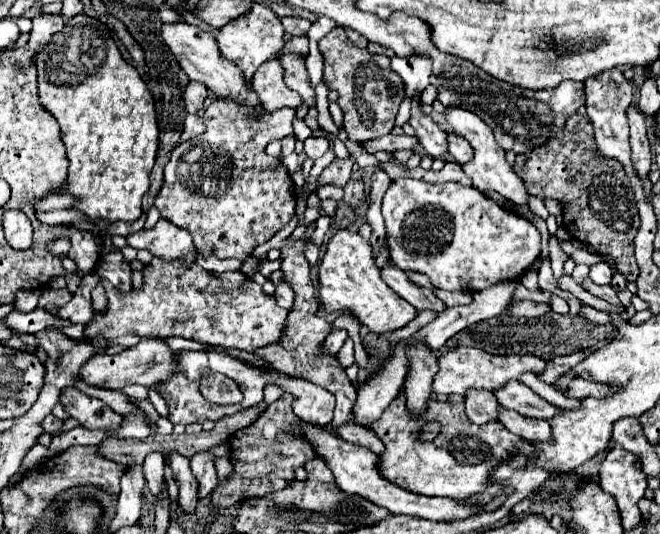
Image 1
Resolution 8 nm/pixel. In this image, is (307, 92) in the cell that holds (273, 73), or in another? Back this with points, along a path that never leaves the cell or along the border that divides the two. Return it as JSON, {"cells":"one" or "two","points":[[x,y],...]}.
{"cells":"two","points":[[279,58],[281,65],[283,65],[284,67],[285,83],[291,89],[293,89],[293,91],[299,93],[302,101]]}

